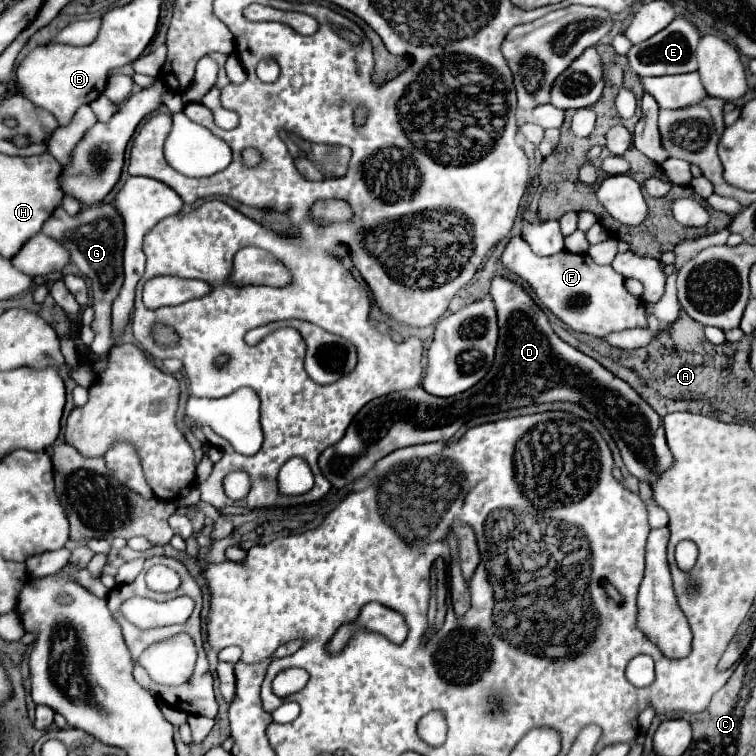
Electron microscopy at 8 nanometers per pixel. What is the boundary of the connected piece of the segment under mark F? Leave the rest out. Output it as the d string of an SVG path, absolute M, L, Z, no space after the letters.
M513 236L503 252L503 264L529 282L539 302L577 332L603 338L611 332L647 328L643 300L627 292L625 278L621 274L617 274L611 266L595 264L589 254L573 254L563 250L559 254L541 258L521 236Z

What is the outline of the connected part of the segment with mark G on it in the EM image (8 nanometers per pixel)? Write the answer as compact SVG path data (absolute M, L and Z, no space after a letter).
M99 202L95 206L83 206L79 214L69 216L61 206L53 212L53 216L45 222L43 234L59 240L69 252L71 262L79 268L83 276L91 280L93 294L95 294L95 320L91 324L95 332L95 340L91 344L91 352L95 354L109 354L113 340L111 340L111 304L117 298L121 284L123 284L123 248L125 248L125 228L123 218L115 210L113 202Z

